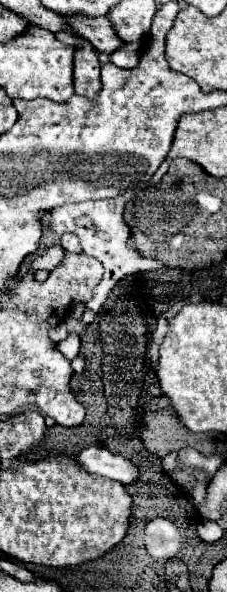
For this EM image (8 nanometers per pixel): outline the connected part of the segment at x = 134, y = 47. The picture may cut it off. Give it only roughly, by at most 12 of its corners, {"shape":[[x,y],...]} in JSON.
{"shape":[[124,44],[110,56],[120,68],[134,68],[140,44]]}

